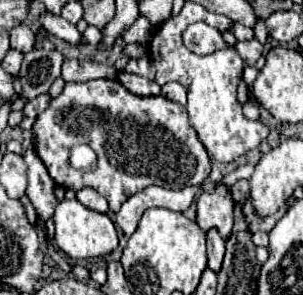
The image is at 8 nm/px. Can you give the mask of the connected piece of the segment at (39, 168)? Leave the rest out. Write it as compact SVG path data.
M29 146L29 150L25 152L25 164L29 168L27 198L31 200L31 204L37 212L37 218L47 222L49 218L53 218L55 208L59 204L59 200L55 196L55 182L51 182L51 176L47 174L47 168L33 152L33 146Z

